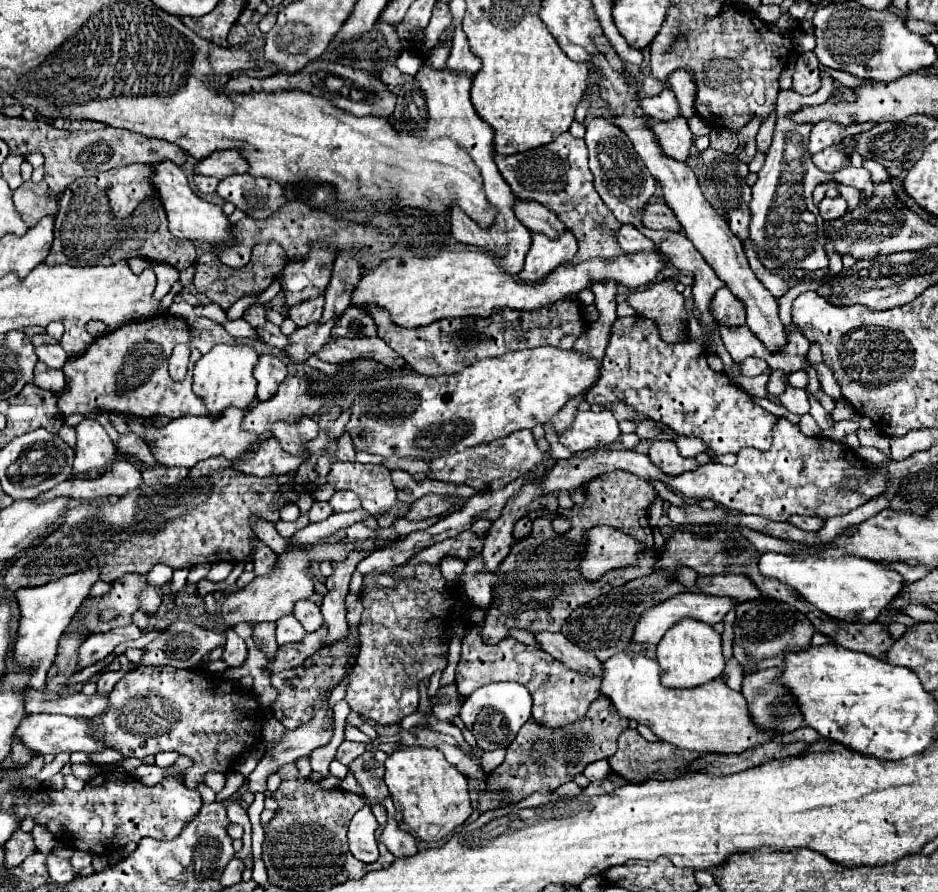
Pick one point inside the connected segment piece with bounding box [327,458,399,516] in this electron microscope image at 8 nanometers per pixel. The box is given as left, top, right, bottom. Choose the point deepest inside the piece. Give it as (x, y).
(372, 484)

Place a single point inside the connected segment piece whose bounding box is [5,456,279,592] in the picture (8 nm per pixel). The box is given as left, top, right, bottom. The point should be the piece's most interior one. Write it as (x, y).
(205, 518)

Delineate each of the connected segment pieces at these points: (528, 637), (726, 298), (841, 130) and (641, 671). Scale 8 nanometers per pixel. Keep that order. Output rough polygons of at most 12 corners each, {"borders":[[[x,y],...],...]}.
{"borders":[[[511,628],[509,634],[523,644],[541,648],[535,636],[527,630]],[[723,286],[713,316],[723,326],[743,326],[745,306]],[[817,122],[809,136],[809,154],[869,130],[873,124],[839,126]],[[657,660],[601,662],[599,694],[677,748],[745,752],[773,740],[723,680],[661,684]]]}

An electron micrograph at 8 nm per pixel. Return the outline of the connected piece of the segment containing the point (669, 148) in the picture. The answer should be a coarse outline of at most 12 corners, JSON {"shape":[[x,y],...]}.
{"shape":[[647,118],[661,152],[673,160],[689,156],[693,134],[687,120]]}

